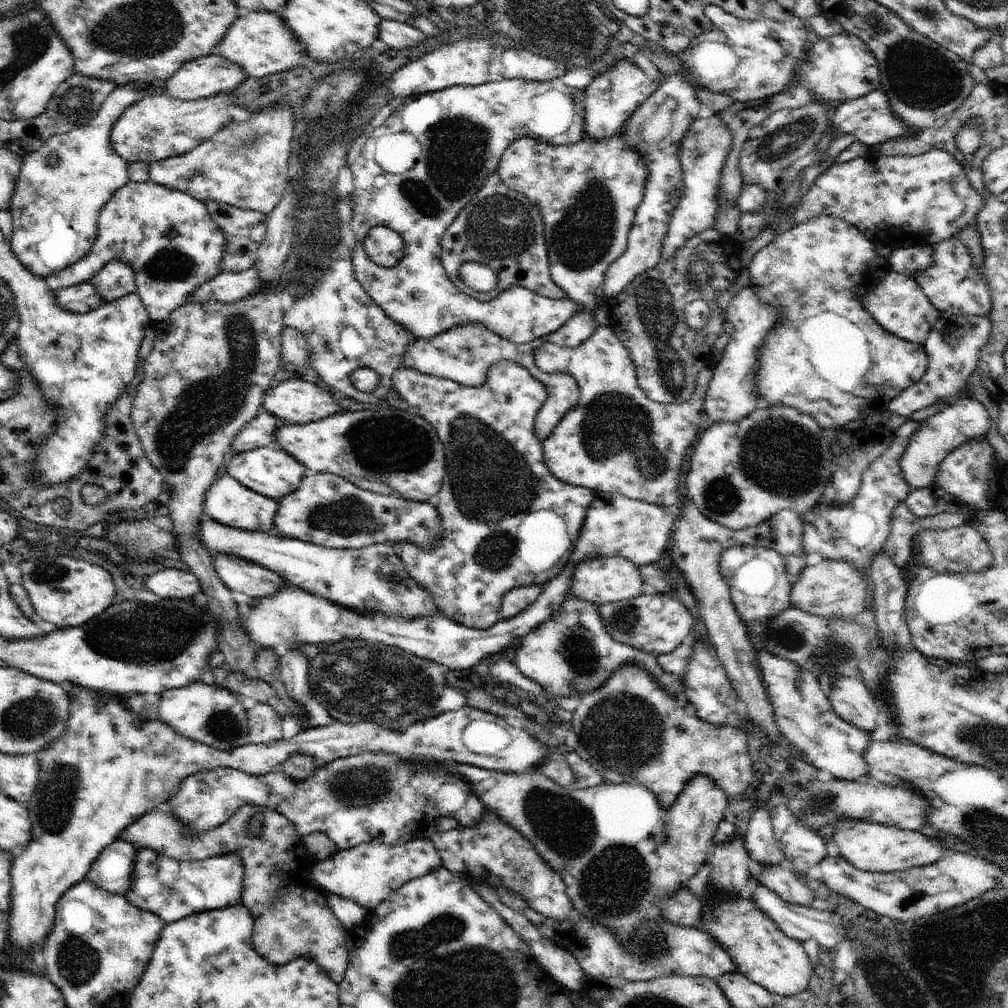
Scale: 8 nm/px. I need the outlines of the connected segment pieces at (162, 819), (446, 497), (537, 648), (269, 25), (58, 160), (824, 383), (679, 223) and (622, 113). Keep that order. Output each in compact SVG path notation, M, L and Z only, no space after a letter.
M241 806L222 826L208 830L208 832L190 833L186 830L186 826L182 822L178 822L168 810L158 807L144 814L142 818L136 819L134 824L124 828L118 839L126 840L139 849L152 848L152 850L176 860L199 861L221 854L232 854L232 852L238 854L244 867L241 904L252 914L254 930L251 940L254 950L260 955L260 958L266 958L273 965L285 965L310 954L310 958L316 960L320 970L324 970L324 974L328 974L328 978L331 978L332 982L340 984L349 962L346 946L347 931L342 922L333 914L332 908L328 904L327 892L316 885L312 879L302 879L304 866L306 863L312 863L314 857L309 854L305 843L302 842L303 837L296 834L296 828L285 816L278 812L264 810L260 834L253 835L248 826L250 819L254 816L256 816L255 806Z
M500 360L500 362L493 364L488 368L488 374L486 374L482 386L464 386L450 379L438 378L422 374L418 370L406 370L406 368L400 367L393 374L393 388L402 396L402 399L406 400L410 410L418 413L434 427L437 432L437 438L440 438L444 446L444 454L446 454L446 470L444 471L443 483L441 489L435 494L434 500L436 510L440 514L440 528L442 530L442 538L438 540L438 547L428 550L428 548L420 548L420 546L416 546L412 542L406 542L406 544L398 542L398 544L393 544L393 548L400 560L404 562L408 576L418 586L422 586L424 590L430 590L430 596L436 602L436 606L440 608L442 615L468 628L488 630L500 620L499 612L504 594L512 592L518 586L530 586L530 584L545 586L562 572L563 566L570 558L569 553L574 548L574 544L576 544L579 531L584 526L584 518L586 518L588 506L594 500L597 492L588 490L588 488L583 486L572 486L572 484L560 482L558 478L554 478L550 474L550 470L544 464L543 442L540 442L534 436L533 431L536 415L540 407L544 406L544 402L548 398L548 392L542 382L538 382L528 370L518 366L516 362Z
M574 595L562 602L560 612L556 612L552 618L534 628L528 636L519 640L514 648L516 656L513 663L520 674L539 682L545 692L550 692L553 698L583 697L585 694L592 694L594 689L604 686L608 678L616 674L616 670L636 663L636 666L644 668L656 678L658 686L668 696L679 700L681 705L688 704L684 697L683 680L675 680L672 672L664 672L664 668L660 668L656 653L646 653L612 640L604 628L596 603L583 601Z
M253 11L228 28L224 40L212 50L211 54L224 56L230 62L242 67L248 77L262 78L267 74L285 72L301 65L307 57L304 46L296 40L288 26L284 24L281 12Z
M126 84L115 88L100 107L98 114L86 126L52 136L44 146L40 146L40 150L23 156L24 164L16 180L17 190L12 196L12 208L9 211L13 228L11 249L28 272L47 281L48 276L58 274L76 264L90 252L98 232L100 210L109 198L112 198L112 194L130 181L129 164L112 150L112 126L128 106L132 106L151 92L147 87L138 84Z
M816 216L816 218L810 218L808 222L802 222L802 224L797 224L793 227L786 227L765 248L756 253L749 266L749 284L753 288L753 293L758 296L758 300L762 304L768 304L768 306L774 306L776 310L780 310L780 318L776 320L776 326L768 332L764 346L760 346L760 352L758 352L760 366L756 370L756 380L754 380L756 396L758 396L758 400L767 401L768 408L776 408L776 406L797 408L802 414L810 414L824 432L828 430L838 432L842 431L844 426L852 421L865 421L871 412L884 411L888 402L902 394L909 386L916 384L926 374L929 360L925 346L912 344L908 340L898 338L896 334L890 334L862 306L862 296L869 291L868 289L872 285L880 282L891 269L888 259L880 256L876 252L876 245L872 244L856 226L852 226L852 223L848 224L848 222L844 222L840 218L834 218L834 216Z
M704 112L694 119L688 134L684 135L684 140L680 144L680 166L684 172L684 196L674 208L670 228L664 237L661 260L670 260L676 256L678 248L682 248L692 236L700 234L702 230L708 230L716 224L719 206L719 178L724 168L724 162L732 150L733 134L730 128L720 122L718 116Z
M620 60L616 66L608 68L596 82L588 86L584 93L584 134L592 140L610 140L620 136L626 121L634 111L652 96L659 86L654 86L644 70L634 66L632 62Z

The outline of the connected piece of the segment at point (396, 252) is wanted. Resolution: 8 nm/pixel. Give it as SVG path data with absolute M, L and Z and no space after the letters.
M374 227L363 244L364 254L378 266L393 267L404 256L402 237L386 227Z

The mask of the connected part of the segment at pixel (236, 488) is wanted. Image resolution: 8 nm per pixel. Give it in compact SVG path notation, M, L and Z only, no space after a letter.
M221 471L210 488L206 490L203 512L220 524L248 532L268 534L274 526L274 518L276 518L276 512L278 512L278 501L246 488L230 475Z

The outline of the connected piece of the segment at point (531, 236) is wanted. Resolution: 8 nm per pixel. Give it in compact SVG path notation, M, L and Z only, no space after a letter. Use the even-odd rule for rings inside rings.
M498 173L490 174L490 178L484 182L482 190L478 190L478 194L472 198L468 207L464 207L454 222L448 226L444 236L442 237L442 264L446 268L448 278L460 288L464 288L466 294L474 296L478 300L492 300L496 296L500 296L504 290L508 290L511 286L524 286L544 298L551 298L552 300L562 300L565 297L564 290L562 290L552 279L549 271L548 248L547 242L544 238L543 218L540 208L532 204L523 194L508 188L500 178ZM479 261L487 263L488 268L492 268L498 276L496 288L492 288L488 294L476 294L472 292L470 286L466 286L460 278L454 276L454 262L468 262Z

